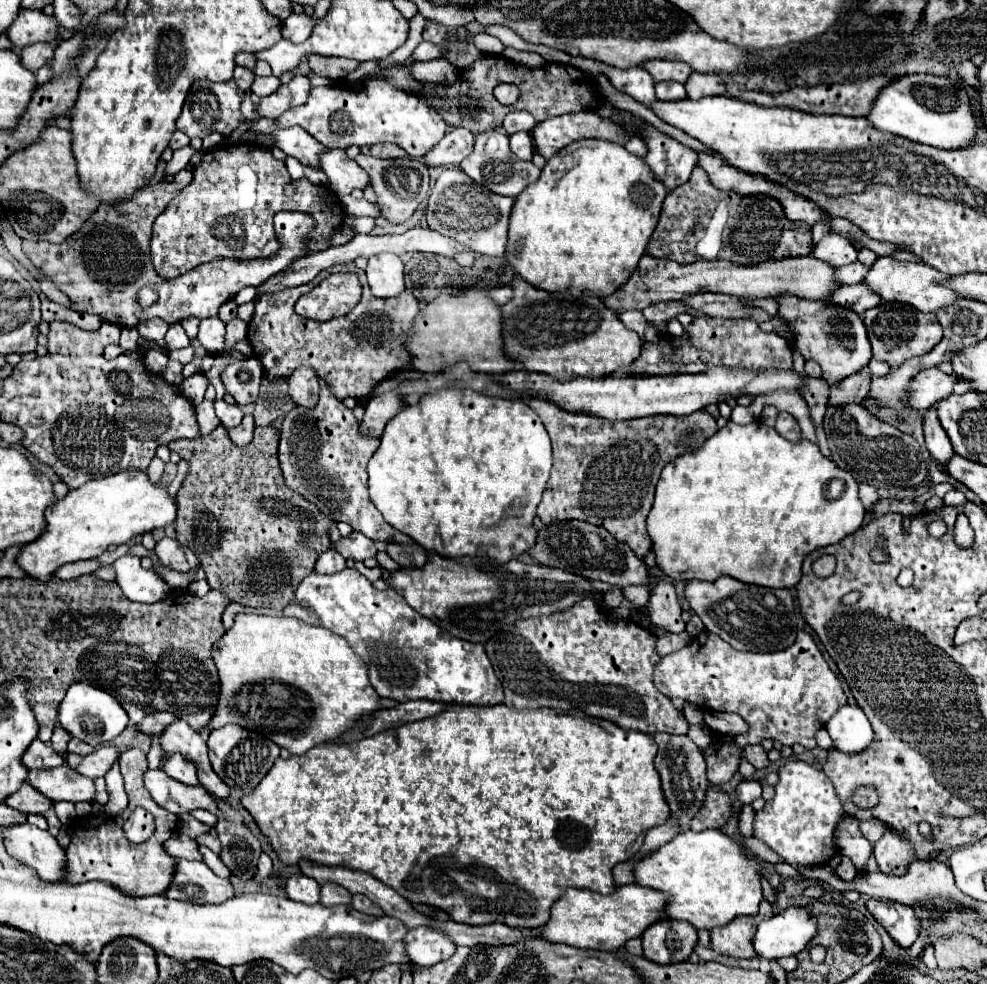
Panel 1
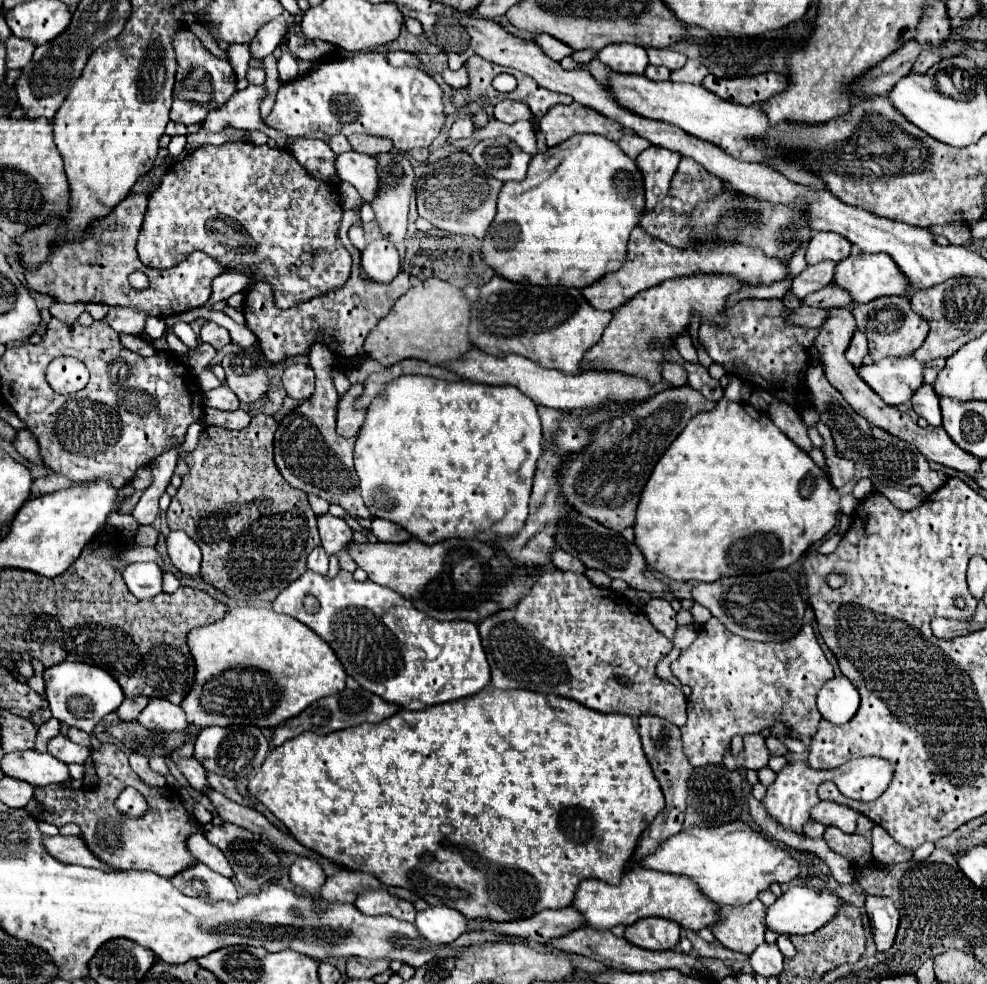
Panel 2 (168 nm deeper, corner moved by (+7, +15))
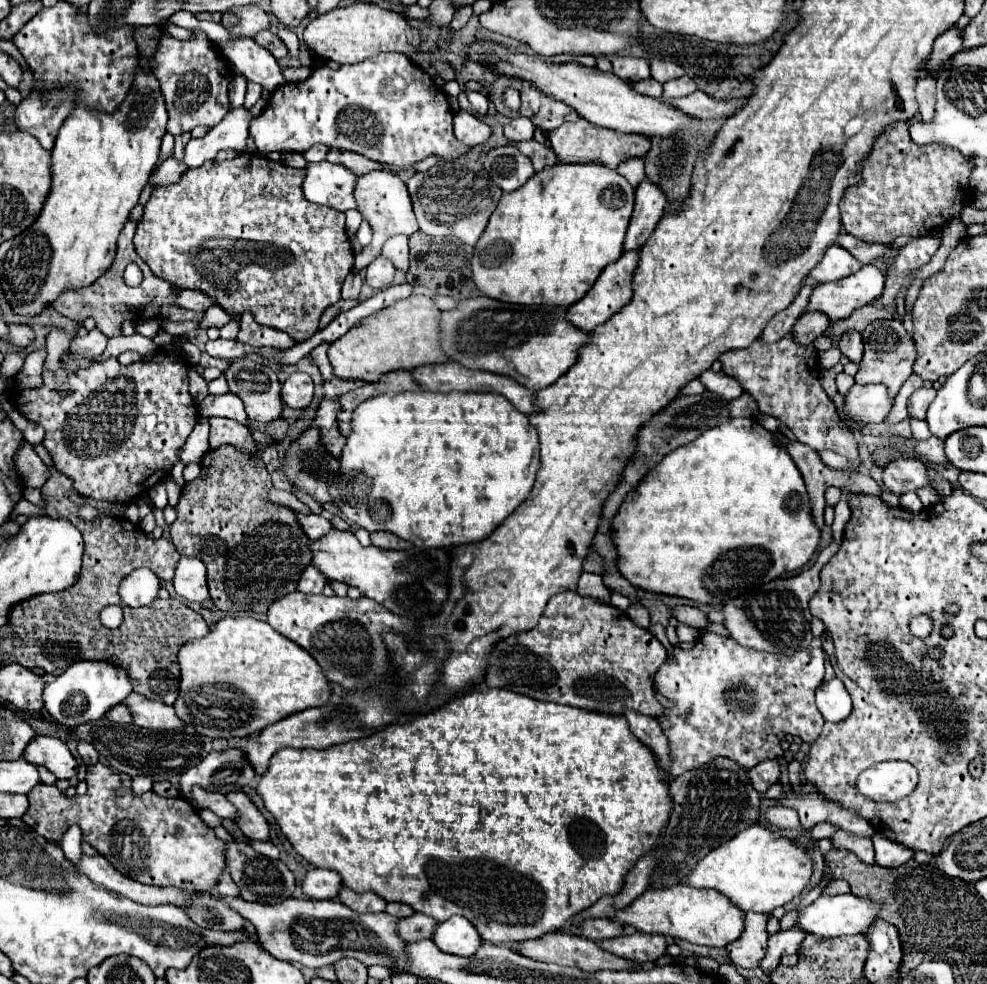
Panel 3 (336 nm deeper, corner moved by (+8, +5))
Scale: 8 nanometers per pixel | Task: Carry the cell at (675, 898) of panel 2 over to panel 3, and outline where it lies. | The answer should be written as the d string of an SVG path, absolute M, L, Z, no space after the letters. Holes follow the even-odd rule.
M677 884L669 890L645 890L631 906L617 912L611 920L633 924L641 932L683 938L693 944L719 948L737 940L745 928L745 912L739 910L729 898L717 890L695 888L689 884Z

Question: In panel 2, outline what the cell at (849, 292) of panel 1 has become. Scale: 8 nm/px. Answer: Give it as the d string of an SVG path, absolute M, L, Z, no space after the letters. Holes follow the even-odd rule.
M828 284L824 288L820 288L818 292L810 294L804 298L804 304L814 306L814 308L834 308L834 306L850 306L854 300L850 296L850 292L846 292L844 288L838 288L836 284Z

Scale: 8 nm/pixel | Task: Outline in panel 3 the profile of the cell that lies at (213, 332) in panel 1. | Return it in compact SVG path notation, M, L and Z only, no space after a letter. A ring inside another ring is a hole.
M209 340L207 342L207 354L213 356L213 358L225 358L225 360L237 360L237 358L243 358L243 356L249 356L249 354L255 354L257 350L253 346L245 346L237 340Z

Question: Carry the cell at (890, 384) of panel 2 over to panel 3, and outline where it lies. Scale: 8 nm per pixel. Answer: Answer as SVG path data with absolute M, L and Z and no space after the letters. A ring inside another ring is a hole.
M853 384L849 394L845 396L843 414L847 420L857 422L859 426L867 426L867 424L883 422L891 406L893 406L893 400L889 400L885 386Z

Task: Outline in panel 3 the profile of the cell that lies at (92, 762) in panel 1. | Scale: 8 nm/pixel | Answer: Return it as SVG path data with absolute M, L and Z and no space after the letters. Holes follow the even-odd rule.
M51 736L33 738L29 750L25 752L25 760L35 766L45 766L59 780L69 780L77 774L77 762L73 754L69 752L67 744L63 744L59 738Z

